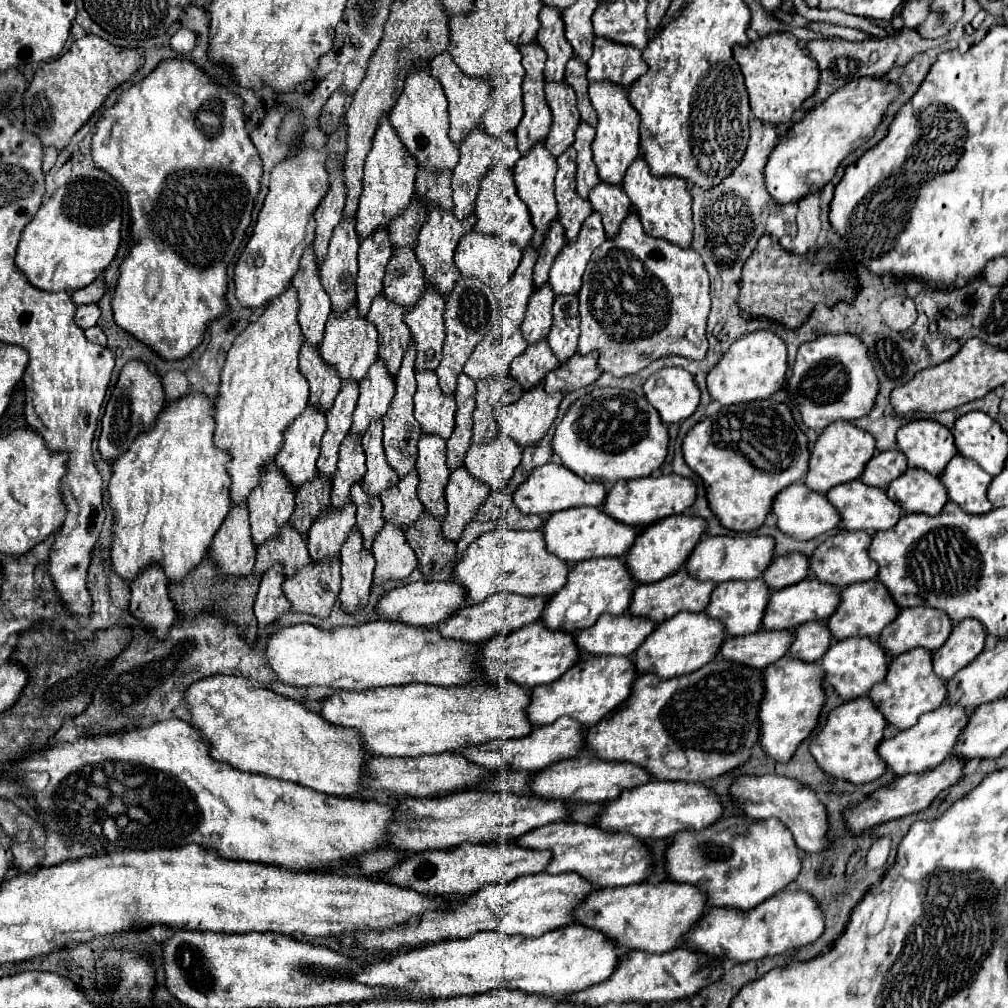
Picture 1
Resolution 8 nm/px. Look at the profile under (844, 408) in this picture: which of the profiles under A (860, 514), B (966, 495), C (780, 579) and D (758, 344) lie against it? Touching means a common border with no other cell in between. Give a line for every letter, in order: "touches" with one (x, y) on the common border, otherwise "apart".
A: apart
B: apart
C: apart
D: touches (786, 376)

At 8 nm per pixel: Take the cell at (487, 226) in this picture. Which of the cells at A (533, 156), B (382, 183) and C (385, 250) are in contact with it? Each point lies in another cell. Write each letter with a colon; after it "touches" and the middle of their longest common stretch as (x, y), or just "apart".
A: touches (528, 209)
B: apart
C: apart

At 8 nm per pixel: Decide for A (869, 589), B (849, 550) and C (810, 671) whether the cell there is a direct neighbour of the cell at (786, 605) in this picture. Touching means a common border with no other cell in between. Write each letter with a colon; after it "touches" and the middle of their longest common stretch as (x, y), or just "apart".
A: touches (837, 605)
B: touches (824, 582)
C: apart

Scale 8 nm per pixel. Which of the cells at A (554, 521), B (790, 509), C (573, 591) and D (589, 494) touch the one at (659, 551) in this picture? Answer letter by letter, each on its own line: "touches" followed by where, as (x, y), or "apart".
A: touches (631, 545)
B: apart
C: touches (629, 571)
D: apart

